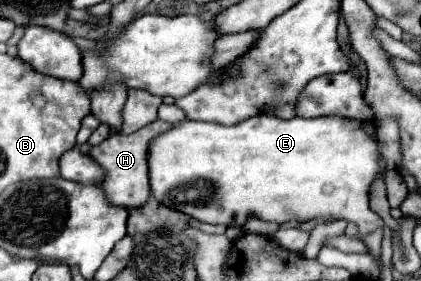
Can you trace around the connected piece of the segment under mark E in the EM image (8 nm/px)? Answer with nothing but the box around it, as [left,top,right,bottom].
[148,115,384,237]

